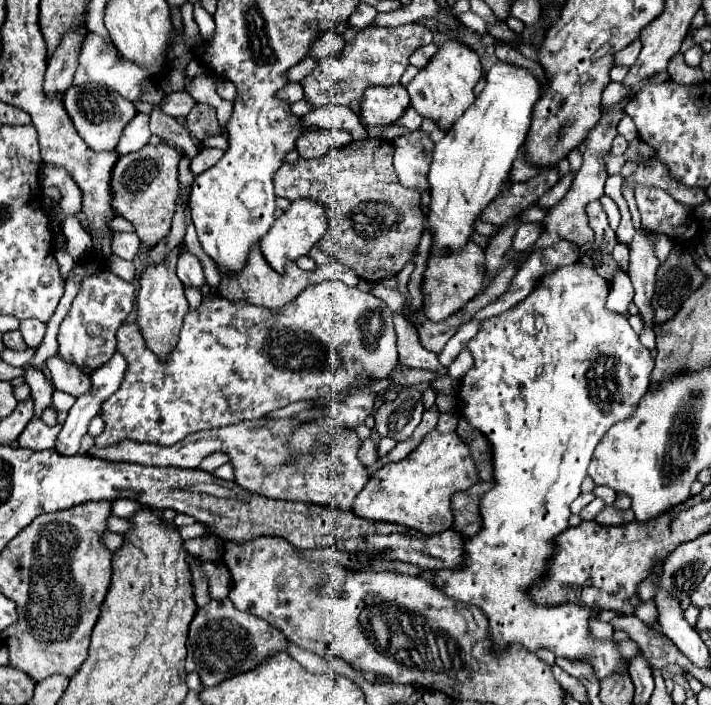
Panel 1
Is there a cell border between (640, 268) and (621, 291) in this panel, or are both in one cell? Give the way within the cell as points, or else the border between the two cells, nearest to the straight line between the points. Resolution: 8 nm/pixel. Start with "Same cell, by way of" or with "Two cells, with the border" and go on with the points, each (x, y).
Two cells, with the border (628, 270), (629, 277), (631, 277), (632, 286), (635, 288), (635, 298), (633, 303)

